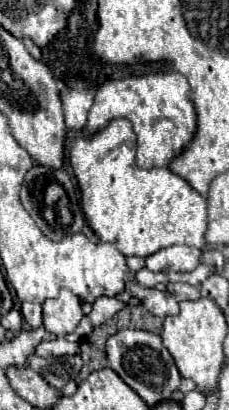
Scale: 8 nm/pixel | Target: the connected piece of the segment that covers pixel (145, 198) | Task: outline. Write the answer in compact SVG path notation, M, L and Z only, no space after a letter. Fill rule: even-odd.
M113 120L91 138L73 140L71 166L79 180L87 224L103 242L115 244L123 256L147 258L173 244L205 248L207 200L169 168L141 170L135 164L135 146L137 138L129 120Z

